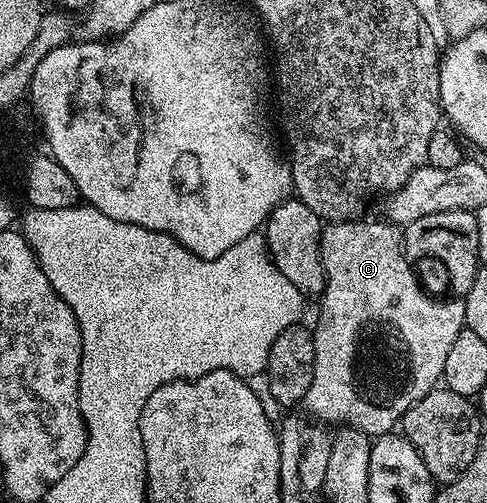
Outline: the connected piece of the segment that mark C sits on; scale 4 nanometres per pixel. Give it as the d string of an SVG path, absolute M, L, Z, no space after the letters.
M386 220L362 221L323 225L318 239L326 288L320 295L322 315L318 318L318 327L312 330L316 364L304 406L314 414L330 414L334 422L350 414L354 421L351 423L357 424L363 434L381 436L391 433L401 423L404 412L443 381L444 363L466 325L466 303L462 300L437 302L426 294L410 267L413 265L406 256L404 238L397 225Z

